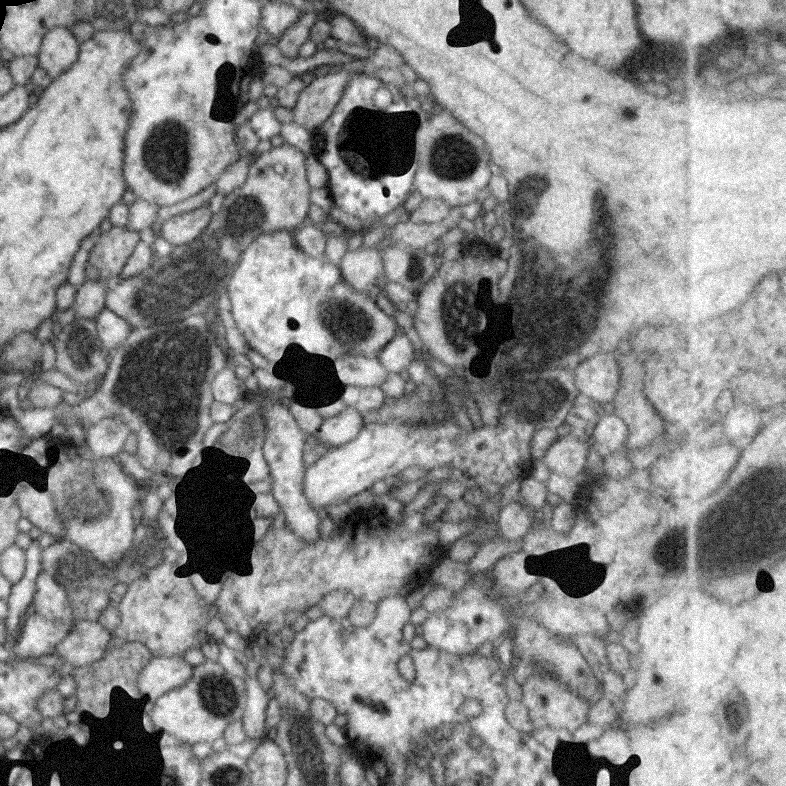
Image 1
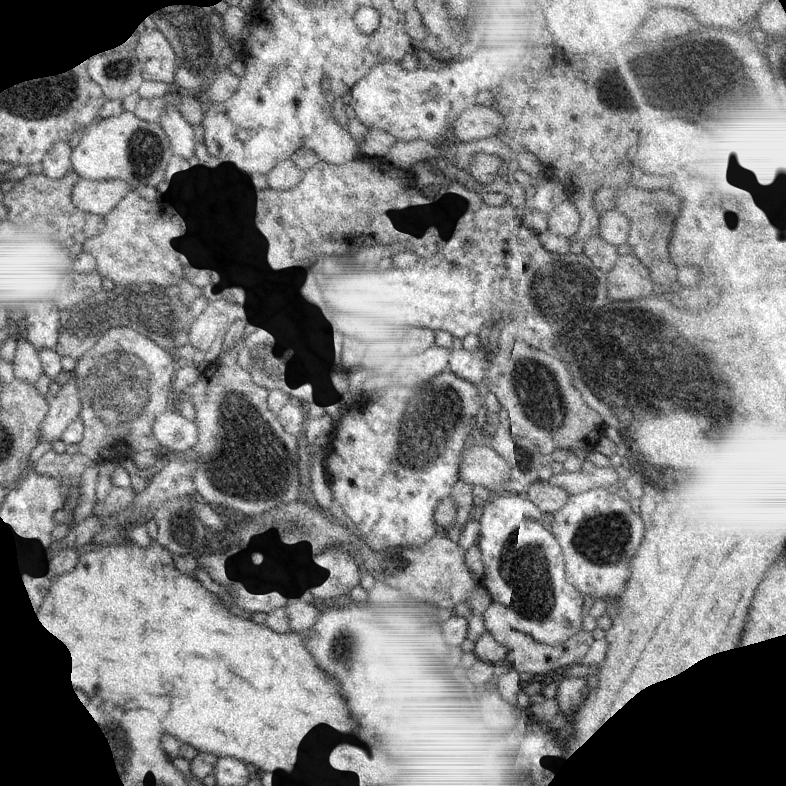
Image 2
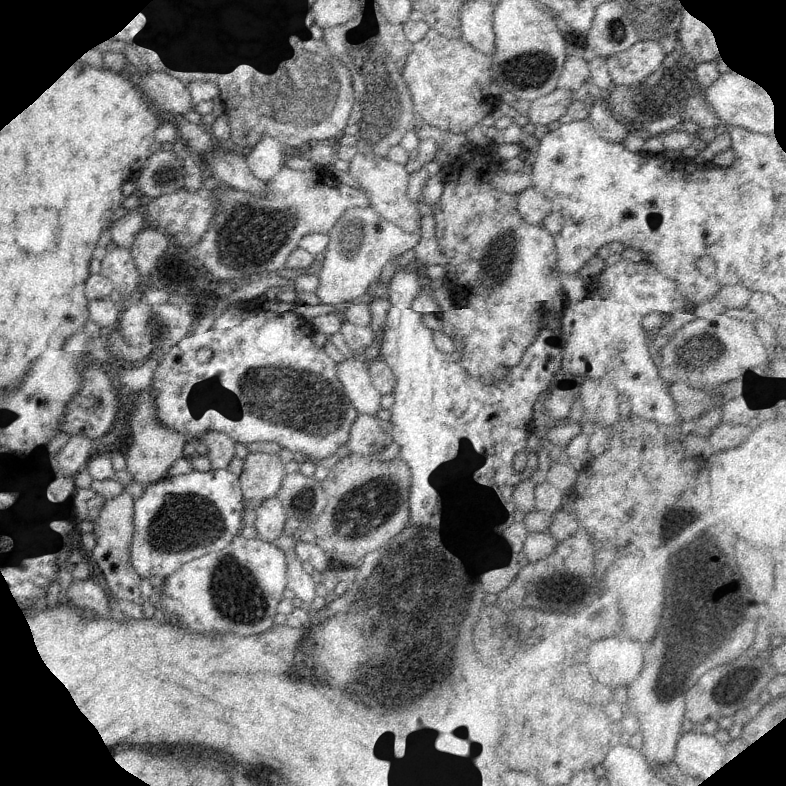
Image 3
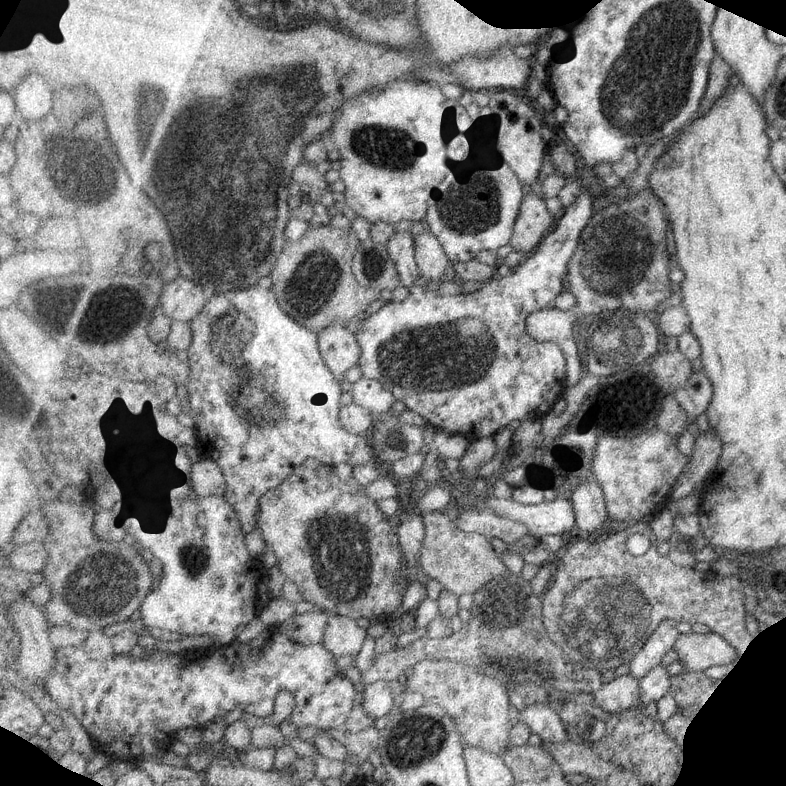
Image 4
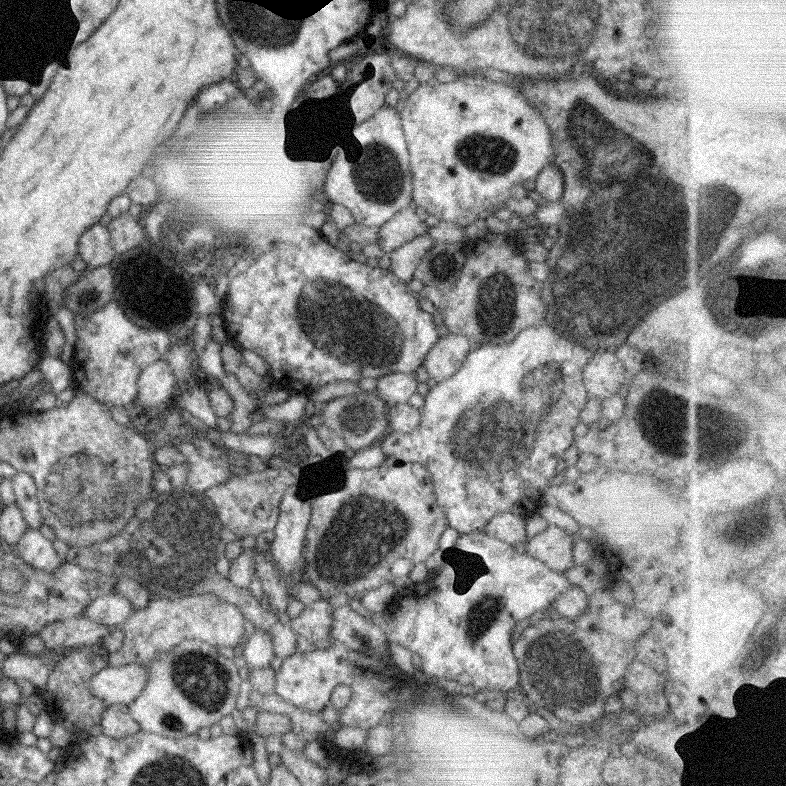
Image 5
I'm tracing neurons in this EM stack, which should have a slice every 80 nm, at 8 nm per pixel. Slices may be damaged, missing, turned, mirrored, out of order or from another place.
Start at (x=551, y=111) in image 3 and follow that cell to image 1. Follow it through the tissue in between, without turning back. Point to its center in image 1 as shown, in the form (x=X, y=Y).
(x=254, y=721)

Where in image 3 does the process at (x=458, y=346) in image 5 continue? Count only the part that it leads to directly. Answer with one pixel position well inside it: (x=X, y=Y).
(x=368, y=437)

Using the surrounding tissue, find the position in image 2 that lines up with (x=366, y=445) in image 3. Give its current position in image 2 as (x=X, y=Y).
(x=487, y=361)

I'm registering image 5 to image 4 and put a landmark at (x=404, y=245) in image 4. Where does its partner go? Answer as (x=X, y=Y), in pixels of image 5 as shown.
(x=422, y=236)

